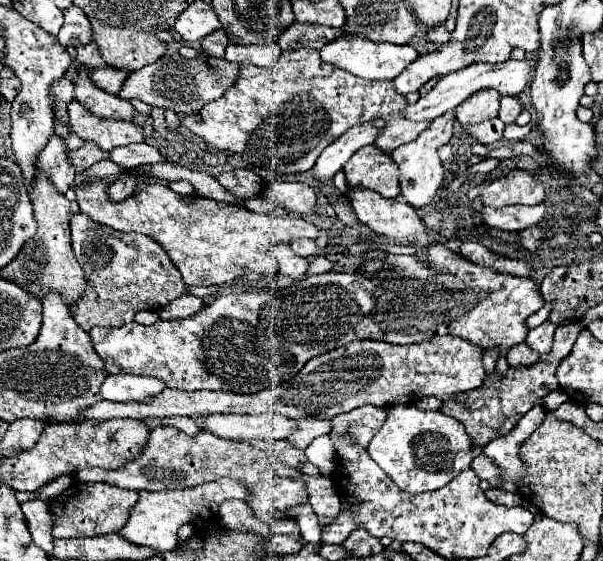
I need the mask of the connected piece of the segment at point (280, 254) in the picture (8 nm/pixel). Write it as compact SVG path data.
M277 244L269 248L271 256L281 266L281 276L287 276L291 280L301 280L309 268L309 260L303 256L297 256L289 244Z

